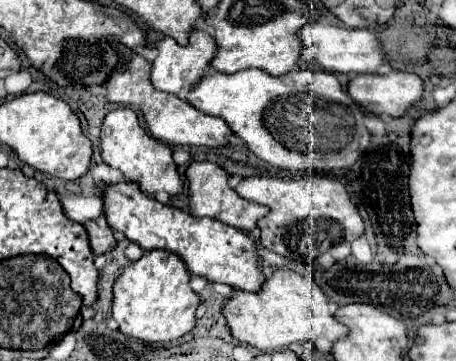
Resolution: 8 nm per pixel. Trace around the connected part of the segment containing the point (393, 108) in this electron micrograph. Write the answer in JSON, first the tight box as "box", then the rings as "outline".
{"box":[349,72,423,118],"outline":[[[389,72],[385,76],[353,76],[349,80],[349,96],[367,112],[383,116],[383,118],[401,118],[409,112],[413,104],[417,104],[423,96],[423,80],[411,72]]]}

